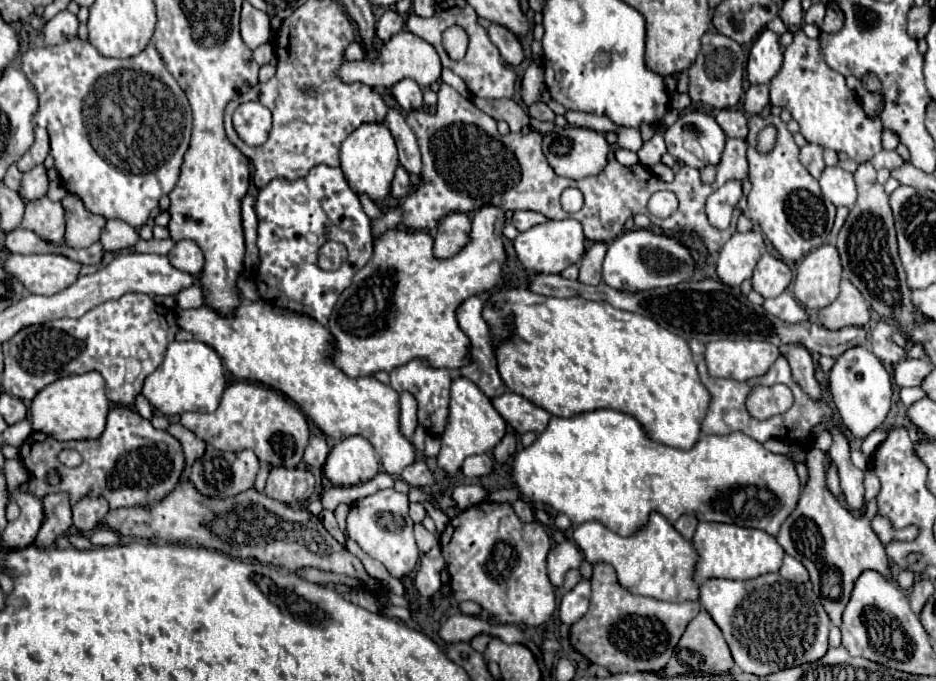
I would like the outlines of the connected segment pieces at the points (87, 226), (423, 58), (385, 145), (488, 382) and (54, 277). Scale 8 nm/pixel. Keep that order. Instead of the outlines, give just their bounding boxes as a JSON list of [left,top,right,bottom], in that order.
[[63,193,105,249],[337,31,441,87],[341,121,399,201],[457,297,507,397],[1,253,81,295]]

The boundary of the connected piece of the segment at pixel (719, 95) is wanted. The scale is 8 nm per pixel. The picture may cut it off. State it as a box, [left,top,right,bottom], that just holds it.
[687,33,743,109]

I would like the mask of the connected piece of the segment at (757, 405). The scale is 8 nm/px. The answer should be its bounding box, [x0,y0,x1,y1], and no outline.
[747,385,793,419]

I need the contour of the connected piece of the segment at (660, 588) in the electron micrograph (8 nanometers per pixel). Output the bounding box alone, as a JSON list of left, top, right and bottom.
[573,511,699,601]

